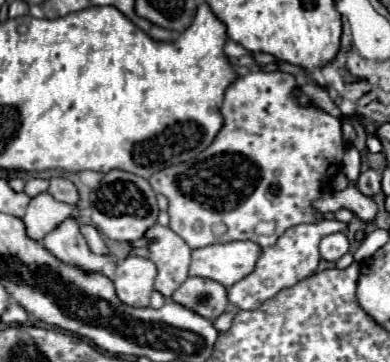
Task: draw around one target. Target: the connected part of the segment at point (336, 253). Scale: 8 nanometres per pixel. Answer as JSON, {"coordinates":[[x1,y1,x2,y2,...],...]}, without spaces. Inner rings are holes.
{"coordinates":[[335,232,335,234,329,234,321,240,319,244,319,252,321,252,321,258,329,260,329,262,335,262,339,260,345,252,349,250,349,240,343,232]]}

